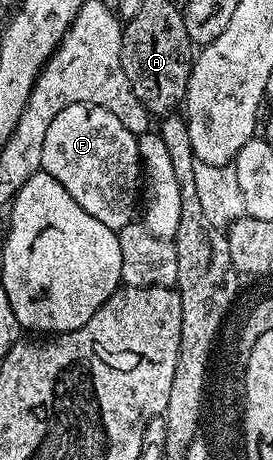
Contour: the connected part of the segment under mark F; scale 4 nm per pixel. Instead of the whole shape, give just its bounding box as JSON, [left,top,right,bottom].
[41,103,142,230]

